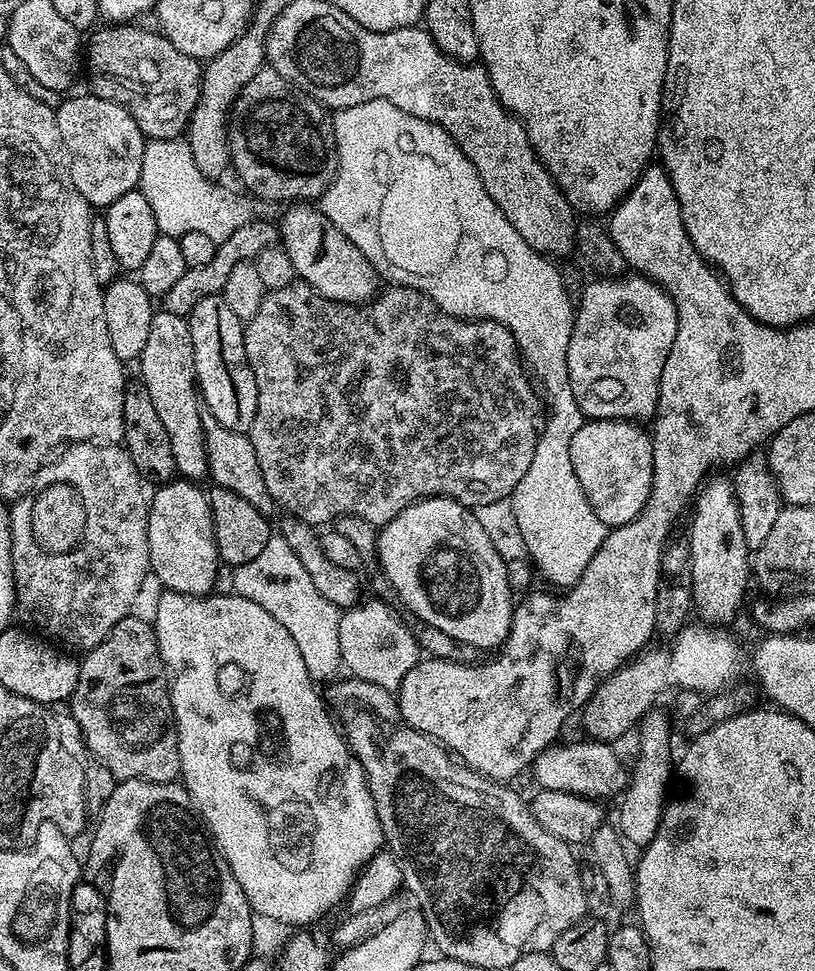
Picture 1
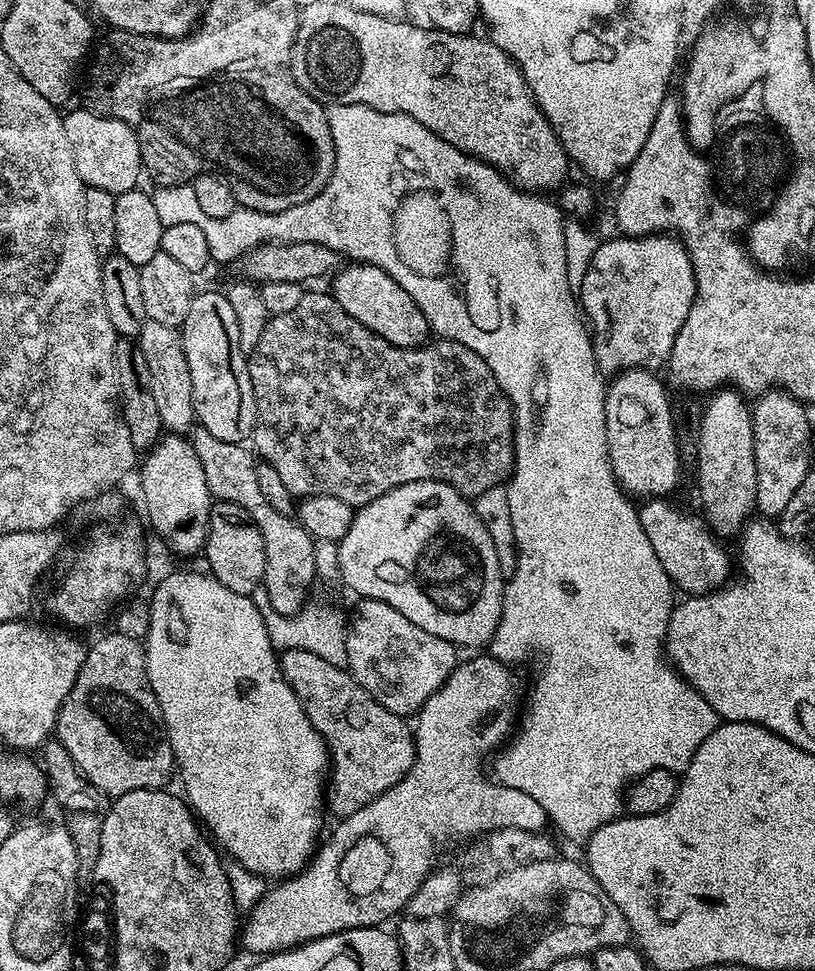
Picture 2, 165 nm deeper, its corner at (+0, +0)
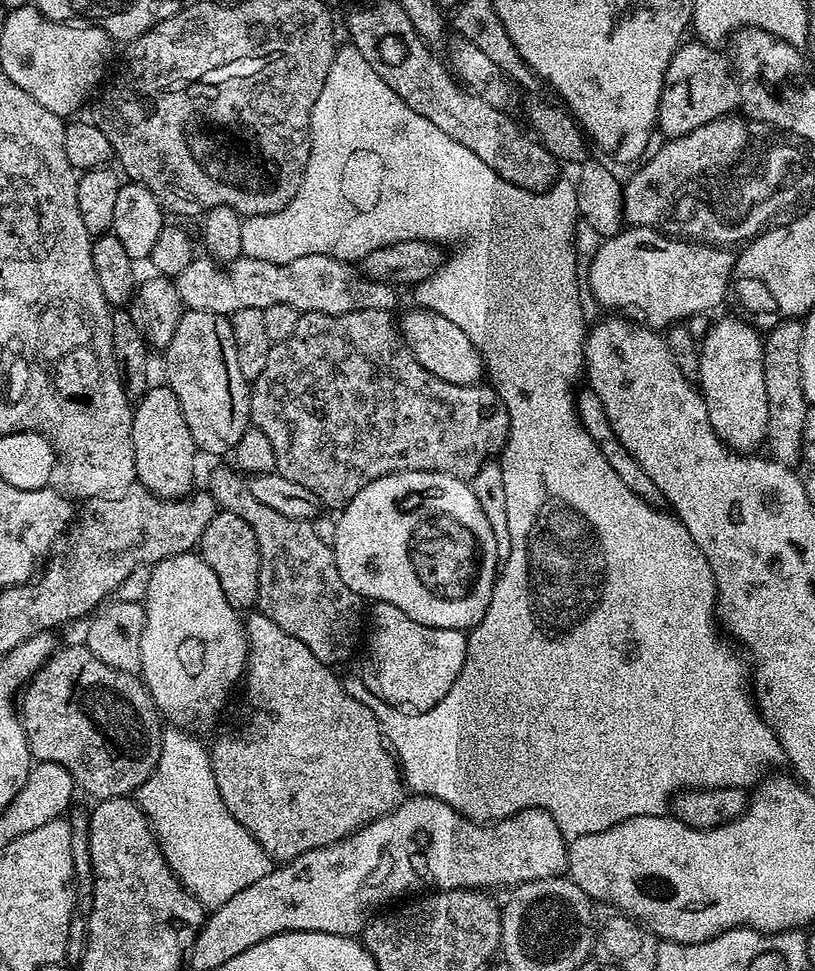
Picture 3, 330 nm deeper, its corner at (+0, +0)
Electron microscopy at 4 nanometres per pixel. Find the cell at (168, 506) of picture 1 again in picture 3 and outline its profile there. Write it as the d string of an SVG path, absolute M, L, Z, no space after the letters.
M167 386L149 387L143 396L135 401L132 413L132 437L134 438L134 462L137 481L146 490L163 500L179 500L193 491L196 480L196 456L198 449L182 418L182 406Z

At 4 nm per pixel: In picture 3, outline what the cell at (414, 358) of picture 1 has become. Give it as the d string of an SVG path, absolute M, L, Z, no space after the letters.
M383 308L347 312L341 316L302 312L298 318L298 326L294 326L294 334L290 334L290 338L273 343L262 374L258 374L258 378L250 384L250 410L252 411L250 420L254 427L262 430L262 434L266 434L268 441L274 445L276 471L282 478L290 478L290 482L298 482L298 486L310 490L310 494L314 494L314 498L318 498L321 505L328 507L329 504L330 507L336 508L335 510L343 509L344 505L354 498L354 494L370 486L370 482L395 472L437 472L470 482L478 474L478 470L482 470L484 464L499 457L504 450L504 443L508 440L510 418L495 388L484 382L458 386L450 382L442 382L442 378L434 378L434 374L430 374L430 370L423 368L414 358L414 354L410 354L394 323L394 316L392 320L392 315L391 311Z

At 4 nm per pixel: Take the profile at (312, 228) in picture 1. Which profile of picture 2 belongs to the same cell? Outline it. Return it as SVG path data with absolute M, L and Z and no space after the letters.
M348 262L331 277L331 280L330 295L338 302L338 306L342 306L342 310L346 310L350 318L358 318L362 326L386 338L386 342L399 348L419 348L429 339L430 329L422 310L418 310L418 302L414 302L414 298L410 298L410 294L406 294L406 290L402 290L402 286L398 286L398 282L394 282L394 278L390 278L386 270L373 264Z

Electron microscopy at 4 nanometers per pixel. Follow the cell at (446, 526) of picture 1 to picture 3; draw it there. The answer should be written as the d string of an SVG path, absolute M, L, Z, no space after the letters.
M395 472L389 476L383 476L370 482L370 486L358 490L358 494L354 494L351 502L344 505L339 513L336 526L337 536L334 551L338 574L342 574L342 582L346 582L346 586L350 586L350 590L357 592L365 601L390 602L390 606L398 606L398 610L402 610L410 618L414 618L414 622L435 628L470 630L486 614L486 606L490 606L490 594L492 587L496 585L498 575L496 543L494 534L490 531L490 522L486 522L486 514L482 514L482 506L478 506L478 498L474 498L474 490L469 481L437 472Z

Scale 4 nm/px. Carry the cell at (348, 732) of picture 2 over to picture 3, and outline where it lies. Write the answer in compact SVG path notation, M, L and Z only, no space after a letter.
M258 610L247 613L244 620L244 633L248 635L248 662L242 677L242 689L244 688L244 705L240 708L240 721L236 728L229 732L224 732L213 744L210 744L210 755L212 758L212 769L214 770L214 782L218 782L218 794L222 794L222 802L226 802L226 810L250 830L250 834L262 846L262 850L272 857L276 862L287 862L306 854L315 848L330 846L334 842L344 840L351 832L357 832L370 822L374 822L379 816L384 816L392 811L402 799L402 777L400 765L396 762L396 757L392 755L385 739L384 731L380 729L378 718L358 698L350 698L346 694L341 677L335 676L333 669L327 664L323 664L314 654L310 654L307 646L298 642L294 634L286 634L282 626L270 622L266 614Z

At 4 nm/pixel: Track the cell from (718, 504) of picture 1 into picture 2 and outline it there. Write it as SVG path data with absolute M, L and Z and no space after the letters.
M734 390L717 391L707 400L702 408L700 437L696 439L694 457L696 484L704 503L702 516L717 537L735 537L756 507L758 474L754 470L752 414L749 405L744 405L745 399Z

